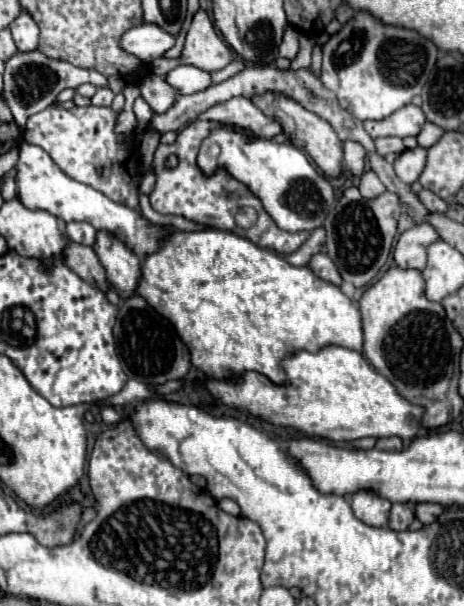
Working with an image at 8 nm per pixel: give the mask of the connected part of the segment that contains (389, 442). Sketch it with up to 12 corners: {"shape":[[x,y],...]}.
{"shape":[[384,437],[376,441],[376,449],[398,451],[404,443],[400,437]]}

